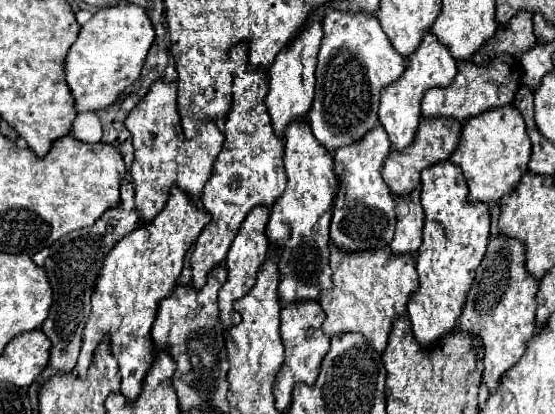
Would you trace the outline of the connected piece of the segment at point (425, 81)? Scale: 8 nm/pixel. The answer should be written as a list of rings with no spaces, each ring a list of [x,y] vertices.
[[[426,33],[424,41],[420,43],[420,49],[416,49],[414,55],[408,57],[404,75],[398,81],[394,81],[392,85],[384,87],[380,93],[378,117],[380,117],[380,125],[388,133],[392,149],[404,151],[406,147],[412,145],[418,125],[420,125],[420,103],[422,103],[424,93],[430,87],[448,87],[454,81],[456,71],[458,71],[458,63],[450,55],[450,51],[436,39],[434,33]]]

